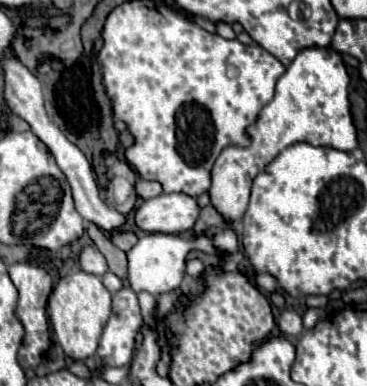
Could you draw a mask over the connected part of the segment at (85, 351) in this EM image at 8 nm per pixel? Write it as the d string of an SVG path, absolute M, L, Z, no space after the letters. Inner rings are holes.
M74 270L68 276L60 278L60 282L56 284L56 288L48 298L48 318L52 324L54 338L68 356L76 360L84 360L96 354L98 338L110 316L110 302L112 302L110 292L102 284L102 280L94 274L88 274L84 270Z

